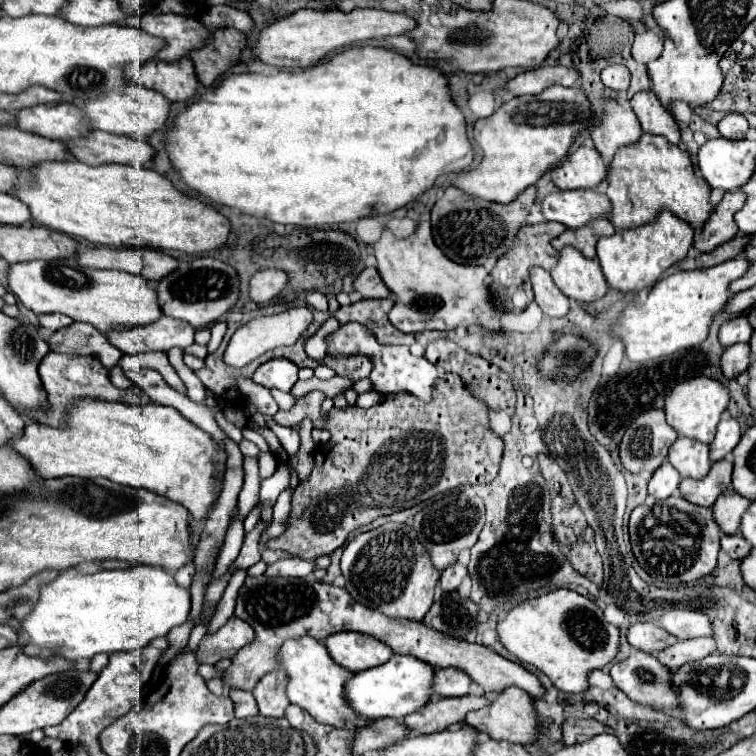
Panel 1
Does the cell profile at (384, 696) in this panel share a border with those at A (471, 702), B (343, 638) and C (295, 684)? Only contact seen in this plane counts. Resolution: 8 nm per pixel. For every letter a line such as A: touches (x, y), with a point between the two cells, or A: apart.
A: touches (419, 709)
B: touches (376, 665)
C: touches (351, 705)

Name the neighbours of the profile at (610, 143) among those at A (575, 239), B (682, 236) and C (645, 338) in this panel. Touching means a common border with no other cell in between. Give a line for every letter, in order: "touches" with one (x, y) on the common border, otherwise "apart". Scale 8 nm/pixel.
A: apart
B: apart
C: apart

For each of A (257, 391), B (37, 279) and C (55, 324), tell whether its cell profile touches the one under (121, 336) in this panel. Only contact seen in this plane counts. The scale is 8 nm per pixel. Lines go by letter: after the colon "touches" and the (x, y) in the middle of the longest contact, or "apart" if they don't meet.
A: apart
B: touches (135, 326)
C: apart

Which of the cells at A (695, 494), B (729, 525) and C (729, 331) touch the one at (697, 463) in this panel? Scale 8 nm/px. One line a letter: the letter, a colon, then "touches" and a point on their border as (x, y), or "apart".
A: touches (700, 477)
B: apart
C: apart

